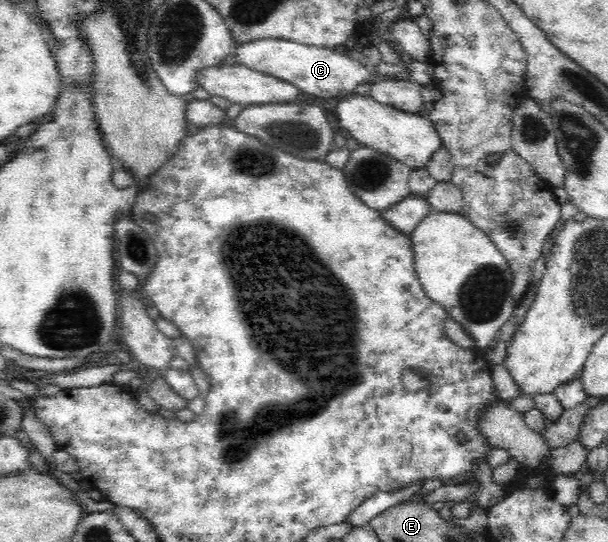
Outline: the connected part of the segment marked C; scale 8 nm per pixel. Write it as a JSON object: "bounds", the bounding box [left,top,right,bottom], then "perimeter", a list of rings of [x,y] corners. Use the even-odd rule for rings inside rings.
{"bounds":[232,39,378,95],"perimeter":[[[260,39],[248,41],[244,45],[234,44],[232,49],[236,55],[237,62],[258,70],[260,73],[270,74],[280,80],[290,82],[310,93],[310,95],[348,95],[352,93],[358,85],[373,83],[378,79],[366,67],[361,56],[356,54],[342,54],[335,49],[318,47],[314,45],[304,45],[295,41]]]}

